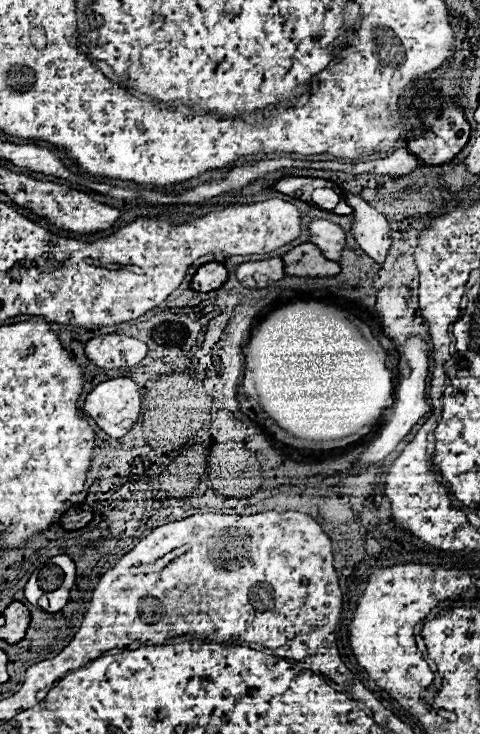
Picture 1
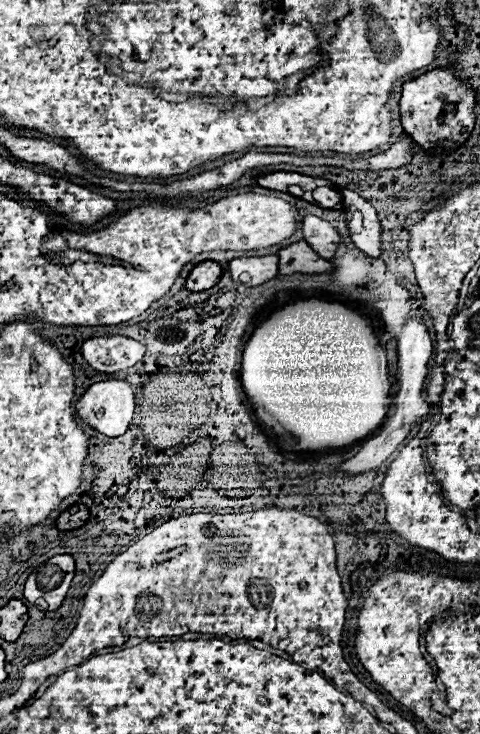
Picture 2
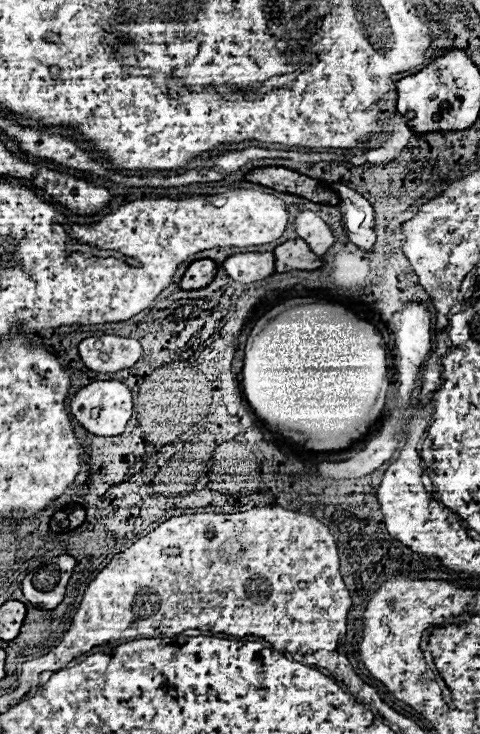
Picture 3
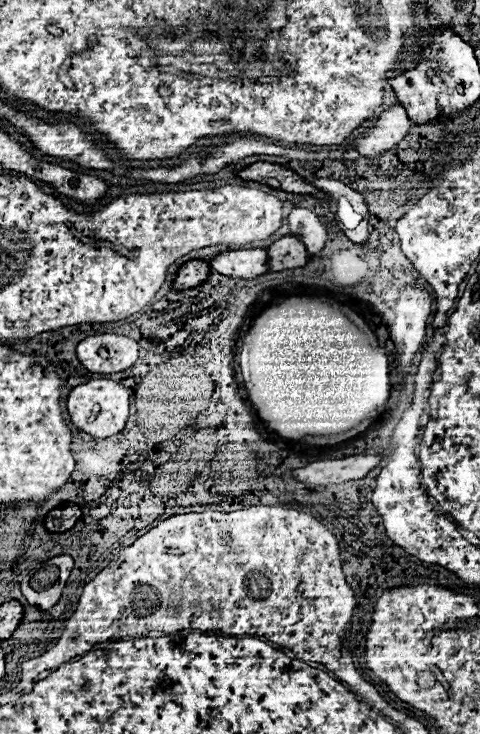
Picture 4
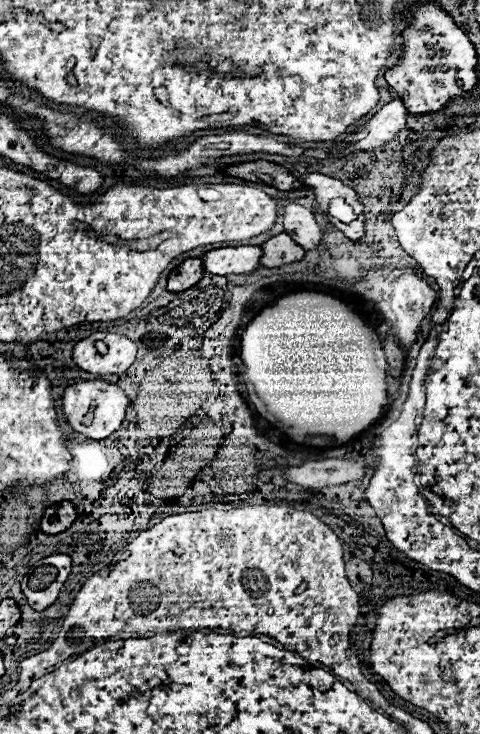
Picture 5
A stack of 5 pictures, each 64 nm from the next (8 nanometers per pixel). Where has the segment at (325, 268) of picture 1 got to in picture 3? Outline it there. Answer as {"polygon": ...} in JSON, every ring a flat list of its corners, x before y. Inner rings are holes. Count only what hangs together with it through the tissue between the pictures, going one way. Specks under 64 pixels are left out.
{"polygon":[[288,240,274,250,276,256,276,272,290,272,290,270,316,270,322,266,320,256,316,256,308,244,298,240]]}

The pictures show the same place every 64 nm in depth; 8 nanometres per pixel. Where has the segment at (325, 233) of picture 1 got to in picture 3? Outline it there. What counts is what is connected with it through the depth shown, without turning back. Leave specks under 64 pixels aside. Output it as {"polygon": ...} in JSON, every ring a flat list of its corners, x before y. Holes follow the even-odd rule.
{"polygon":[[302,212,296,218,296,232,302,240,308,242,308,246,312,248,312,252,316,252,318,256,324,256,328,252,328,248,334,244,334,234,328,228,328,224,324,220,320,220,314,212]]}

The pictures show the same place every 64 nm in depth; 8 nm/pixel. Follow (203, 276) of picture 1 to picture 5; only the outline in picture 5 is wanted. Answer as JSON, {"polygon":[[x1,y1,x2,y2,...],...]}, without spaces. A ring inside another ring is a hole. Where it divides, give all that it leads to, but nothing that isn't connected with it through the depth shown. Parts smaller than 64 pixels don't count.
{"polygon":[[188,258,184,260,178,268,172,270,168,278,168,290,170,292,182,292,198,284,198,280,204,276,204,266,202,260,198,258]]}

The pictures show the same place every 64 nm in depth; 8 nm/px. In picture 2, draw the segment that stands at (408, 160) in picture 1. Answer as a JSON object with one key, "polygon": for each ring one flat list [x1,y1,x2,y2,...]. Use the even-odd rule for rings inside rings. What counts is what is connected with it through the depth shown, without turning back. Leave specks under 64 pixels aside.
{"polygon":[[402,134,402,138,392,144,384,154,372,156,368,158,368,164,374,172,378,170,394,170,394,168,402,168,406,164,410,164,412,160,412,152,410,152,410,136]]}

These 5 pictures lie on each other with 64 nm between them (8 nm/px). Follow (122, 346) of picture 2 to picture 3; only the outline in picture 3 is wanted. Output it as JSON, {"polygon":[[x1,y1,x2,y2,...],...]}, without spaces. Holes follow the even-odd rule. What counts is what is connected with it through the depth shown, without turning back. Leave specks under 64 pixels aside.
{"polygon":[[98,336,98,338,86,338,78,346,82,362,102,374,110,372,120,372,126,368,132,368,140,356,142,356,142,346,134,338,124,338,124,336]]}

